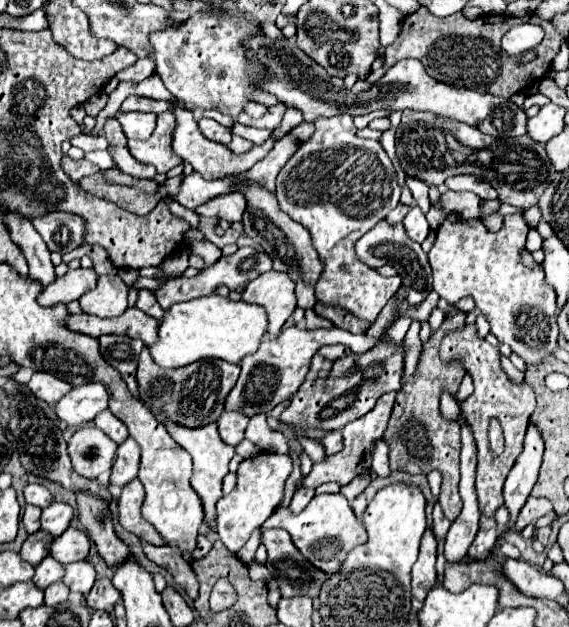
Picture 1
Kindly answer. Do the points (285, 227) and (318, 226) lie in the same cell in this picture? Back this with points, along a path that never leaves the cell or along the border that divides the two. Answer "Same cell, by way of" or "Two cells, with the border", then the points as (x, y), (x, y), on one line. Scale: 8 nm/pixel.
Two cells, with the border (274, 192), (281, 210), (286, 212), (295, 222), (305, 226), (311, 233), (313, 246), (317, 250), (322, 264), (322, 272), (317, 281)

